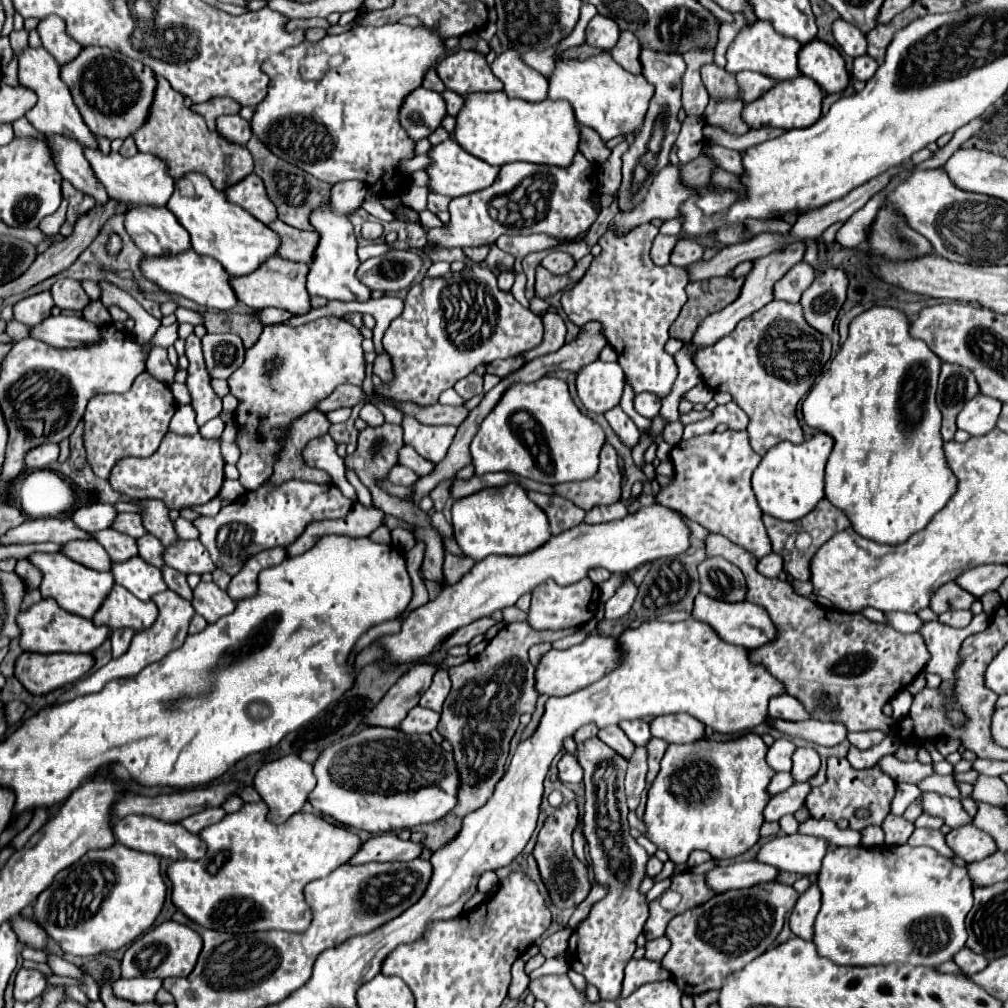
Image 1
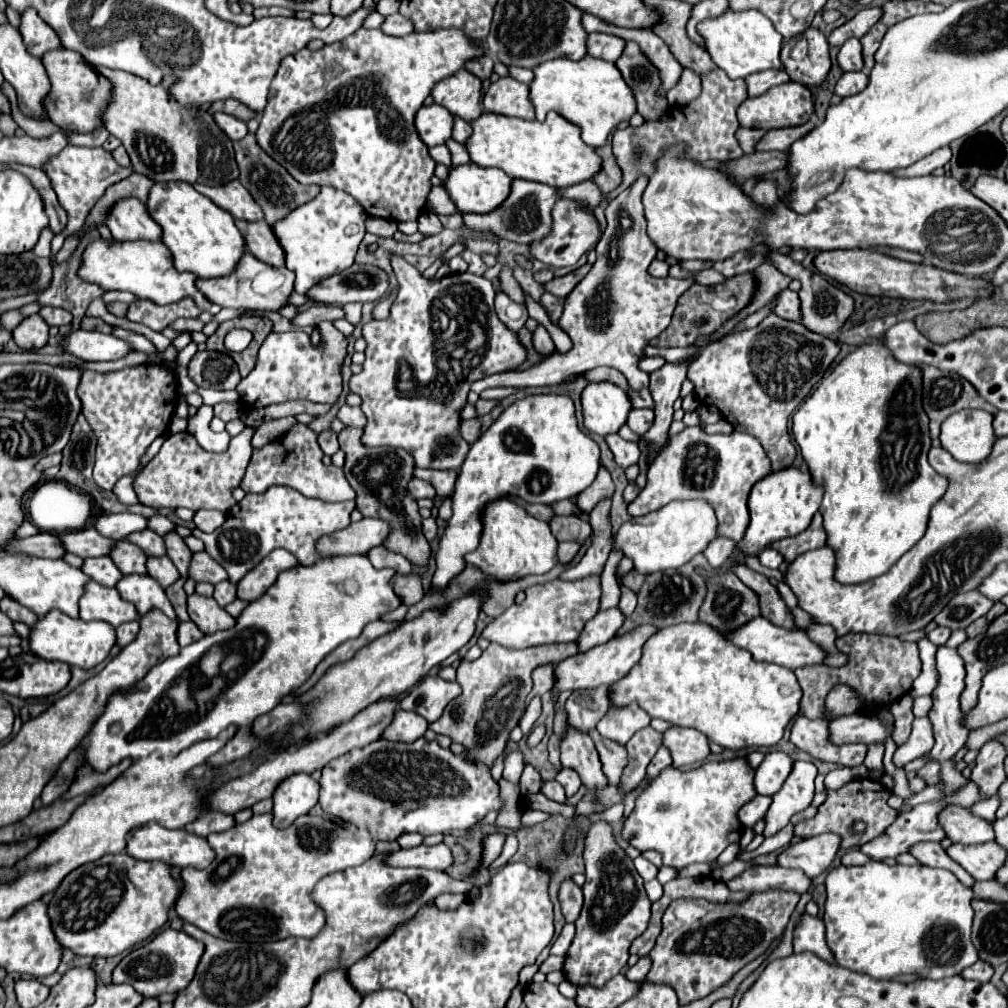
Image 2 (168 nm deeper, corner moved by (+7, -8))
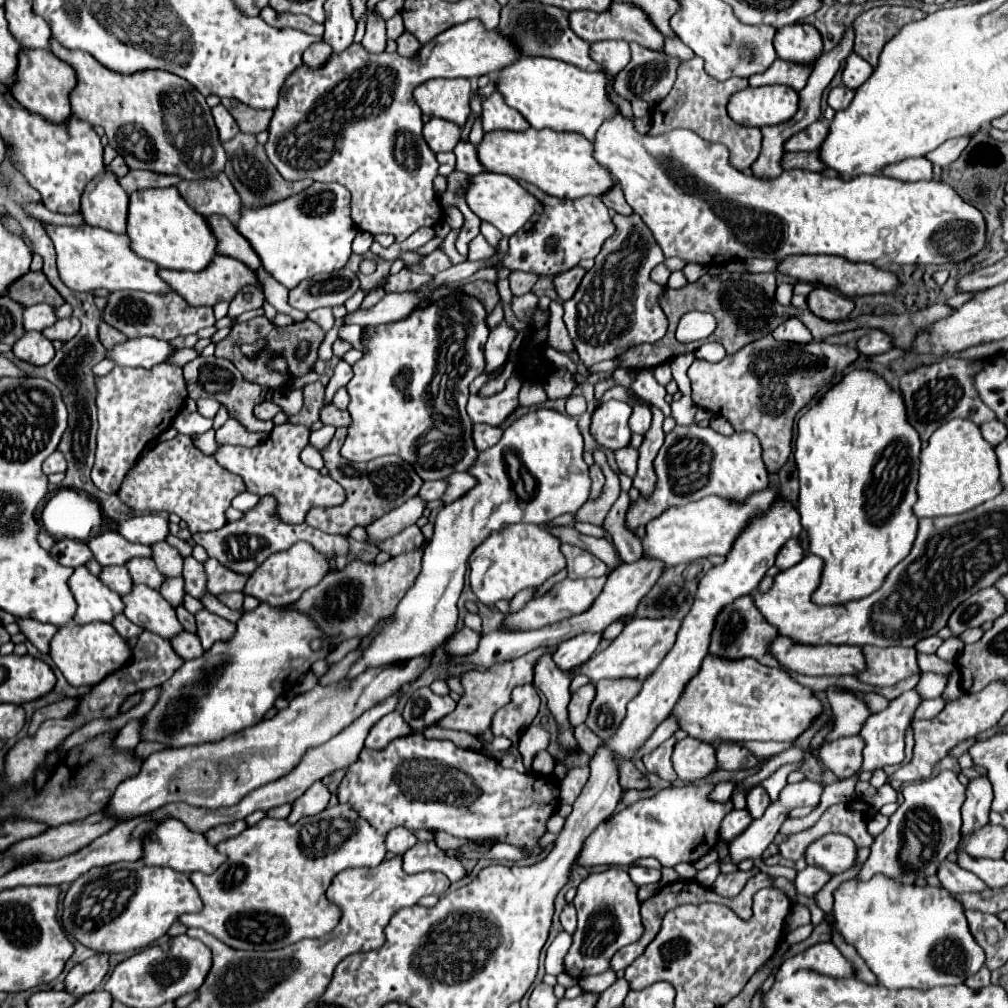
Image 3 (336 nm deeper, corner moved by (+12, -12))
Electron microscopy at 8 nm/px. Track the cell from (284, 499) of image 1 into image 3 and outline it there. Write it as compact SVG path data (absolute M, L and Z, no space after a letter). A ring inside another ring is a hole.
M263 497L259 505L251 511L245 513L241 521L229 521L225 527L209 533L195 533L193 541L197 545L203 545L209 557L215 557L219 563L225 567L237 571L237 573L253 573L257 565L261 565L271 553L285 551L297 541L307 541L311 543L317 551L321 551L327 557L335 555L345 555L347 553L347 539L341 535L329 535L319 529L309 527L307 523L301 525L287 525L275 517L275 499L273 497Z

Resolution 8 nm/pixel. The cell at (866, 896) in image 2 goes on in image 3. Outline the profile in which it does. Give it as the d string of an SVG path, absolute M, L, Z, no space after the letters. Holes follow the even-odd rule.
M875 875L869 881L849 879L841 883L835 891L835 925L837 931L851 943L867 967L875 973L879 985L897 991L897 989L933 989L961 985L965 979L981 969L985 963L983 949L977 945L969 933L965 911L957 899L943 887L919 887L919 885L899 885L897 881L887 879L885 875Z

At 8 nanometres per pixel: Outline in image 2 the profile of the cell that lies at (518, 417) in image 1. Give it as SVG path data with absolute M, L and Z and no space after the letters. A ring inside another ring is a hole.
M540 393L528 395L518 399L508 409L500 413L500 417L470 445L470 453L460 467L456 489L452 495L452 517L448 521L448 529L440 539L440 549L436 553L436 573L432 579L432 587L446 587L452 577L456 577L464 569L464 555L474 551L480 541L482 523L480 523L480 509L484 503L494 501L504 495L518 495L528 503L554 503L560 499L570 499L582 493L586 487L592 485L600 467L600 449L594 439L578 429L574 417L574 403L568 395L554 395L554 393Z

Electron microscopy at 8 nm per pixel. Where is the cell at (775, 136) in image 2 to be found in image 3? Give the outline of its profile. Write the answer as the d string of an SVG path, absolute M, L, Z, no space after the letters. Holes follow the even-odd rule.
M821 121L809 125L805 131L795 133L787 143L785 151L815 151L821 147L821 141L827 137L829 127Z

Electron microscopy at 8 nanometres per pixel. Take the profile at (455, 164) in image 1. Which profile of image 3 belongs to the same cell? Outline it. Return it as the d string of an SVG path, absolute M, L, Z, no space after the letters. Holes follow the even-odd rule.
M481 173L481 175L471 177L471 185L469 185L465 197L467 197L469 209L479 219L495 225L505 237L511 237L513 233L517 233L529 221L529 217L535 213L535 205L539 203L537 197L533 197L515 179L511 179L509 175L497 175L497 173Z

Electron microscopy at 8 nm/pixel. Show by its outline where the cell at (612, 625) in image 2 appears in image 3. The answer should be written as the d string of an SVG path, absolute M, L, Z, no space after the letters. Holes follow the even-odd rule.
M583 633L561 645L557 645L557 653L553 653L553 661L561 671L571 671L577 665L589 661L597 645L601 643L601 633Z

